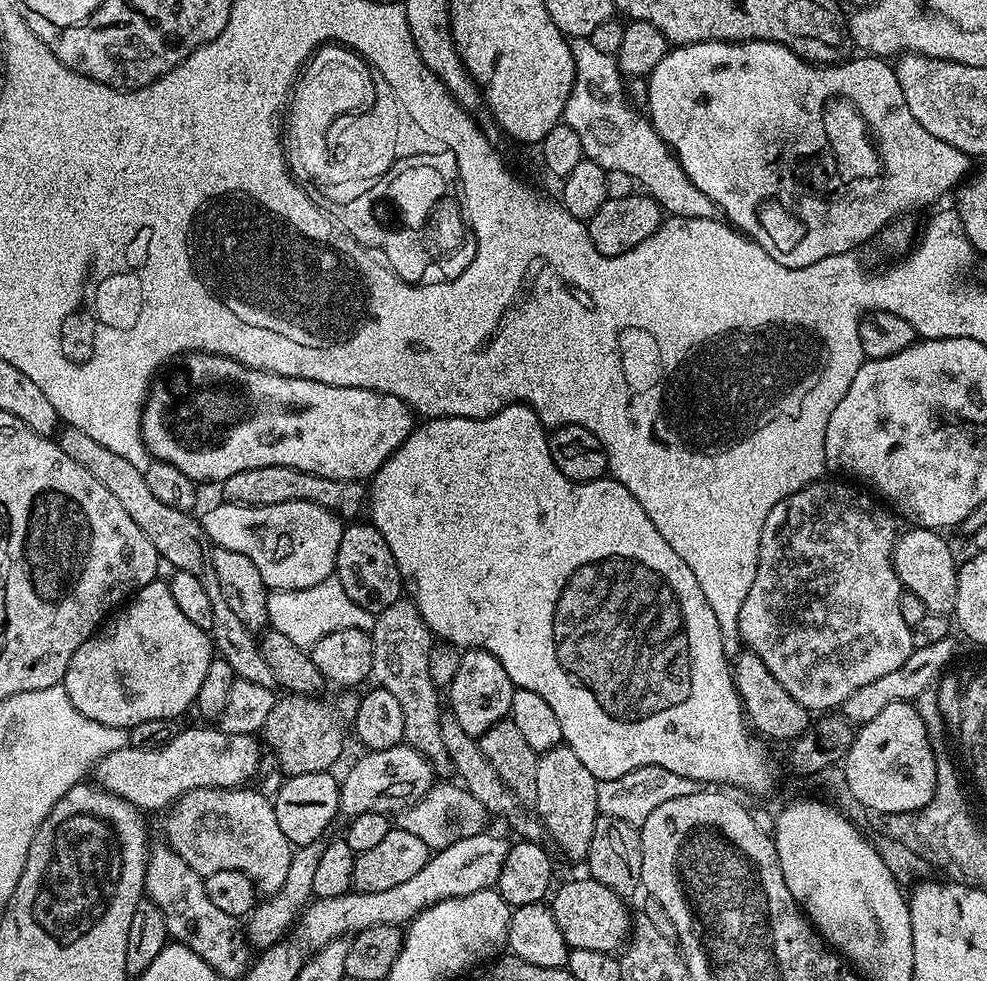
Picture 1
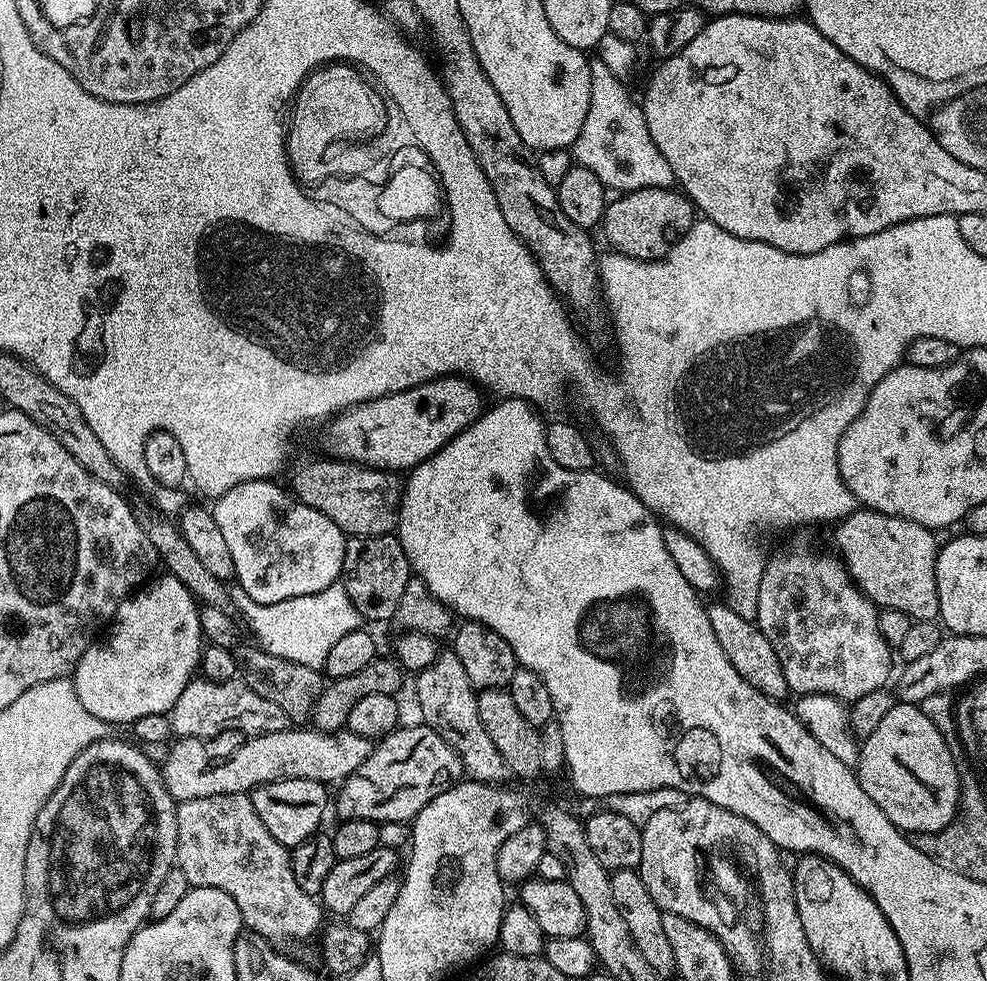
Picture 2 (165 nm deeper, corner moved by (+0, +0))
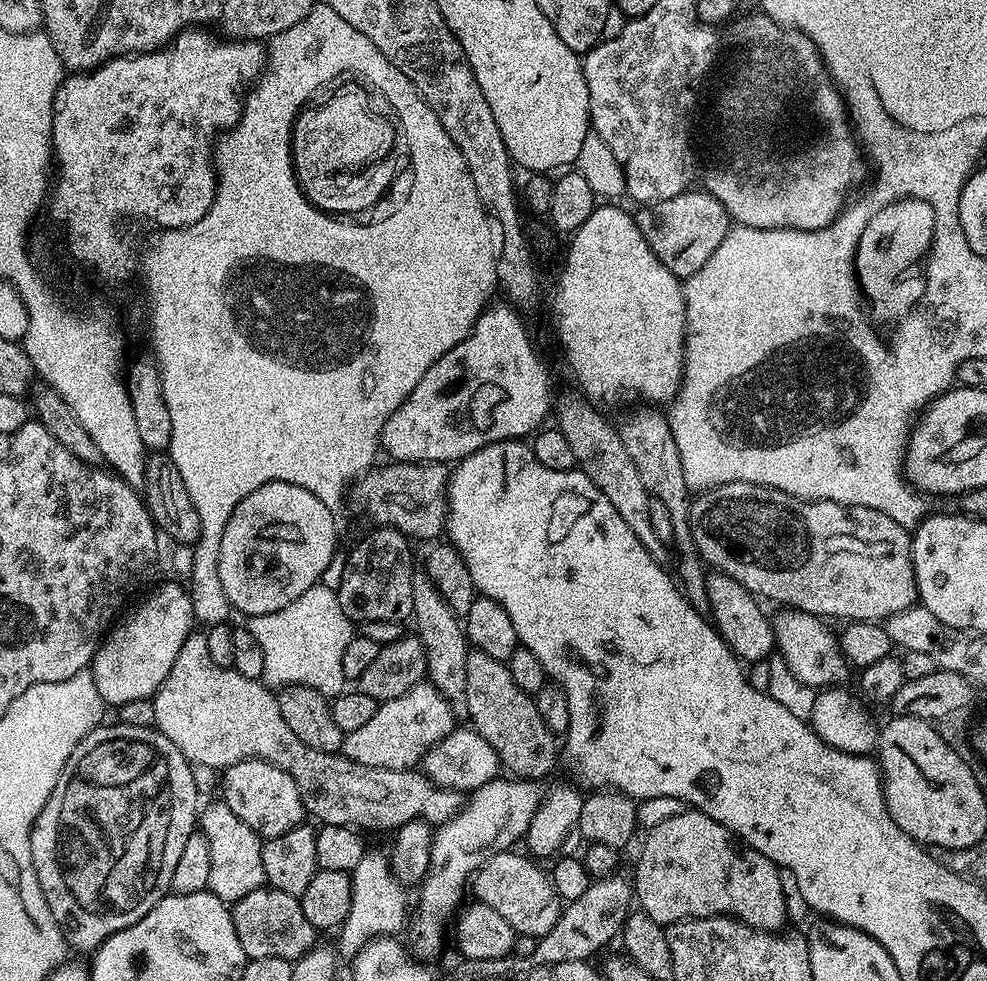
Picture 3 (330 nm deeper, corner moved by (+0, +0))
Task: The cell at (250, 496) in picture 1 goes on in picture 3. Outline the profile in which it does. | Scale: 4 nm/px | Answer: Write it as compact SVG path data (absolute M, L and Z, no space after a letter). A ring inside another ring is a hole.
M387 463L373 467L355 481L347 493L347 503L352 503L356 512L368 512L373 525L396 528L409 538L435 541L436 535L445 531L448 518L449 469L443 464Z

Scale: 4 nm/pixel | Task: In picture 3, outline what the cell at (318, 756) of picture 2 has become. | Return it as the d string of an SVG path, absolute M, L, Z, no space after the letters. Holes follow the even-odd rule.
M421 682L410 690L406 690L406 694L402 694L402 698L383 701L377 707L374 718L370 718L370 722L366 722L366 726L347 733L342 745L342 754L354 762L362 762L362 766L378 766L390 770L398 770L399 768L412 770L423 761L424 755L438 741L444 740L453 732L454 723L452 724L452 719L454 719L452 706L444 695L433 684Z

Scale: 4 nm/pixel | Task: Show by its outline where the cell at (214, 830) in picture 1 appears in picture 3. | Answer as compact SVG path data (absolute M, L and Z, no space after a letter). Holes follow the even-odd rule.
M223 800L208 805L201 811L198 824L210 843L210 882L207 889L227 904L233 904L266 882L262 870L261 837L248 826Z

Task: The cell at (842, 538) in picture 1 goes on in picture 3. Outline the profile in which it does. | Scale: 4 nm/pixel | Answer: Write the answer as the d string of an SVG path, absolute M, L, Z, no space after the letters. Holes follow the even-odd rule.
M780 610L772 620L772 633L776 635L775 651L784 659L786 666L804 684L817 690L843 685L850 673L848 660L842 654L837 633L827 628L821 617L809 612Z

